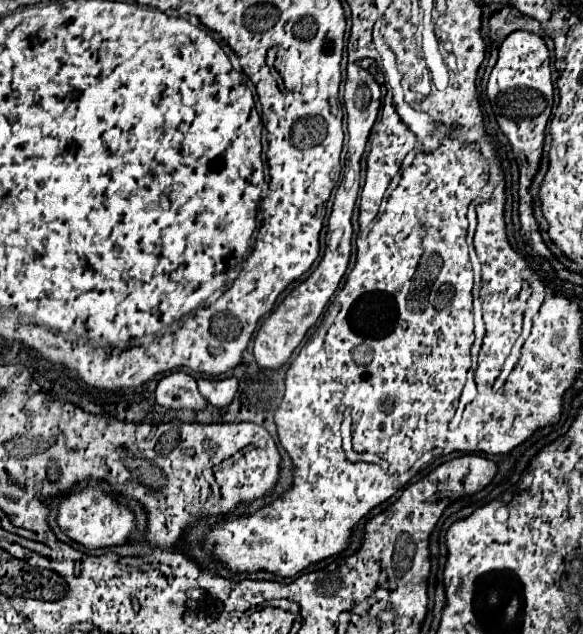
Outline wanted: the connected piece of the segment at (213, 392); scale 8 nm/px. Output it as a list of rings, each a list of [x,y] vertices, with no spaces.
[[[230,376],[230,378],[198,378],[198,388],[212,406],[224,408],[224,406],[228,406],[228,402],[232,402],[232,398],[238,390],[238,380],[234,376]]]

